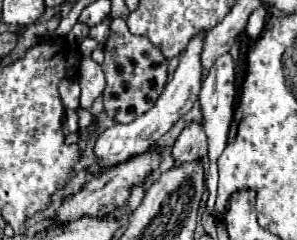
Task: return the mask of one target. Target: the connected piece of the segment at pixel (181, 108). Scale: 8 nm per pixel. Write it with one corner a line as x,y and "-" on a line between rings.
198,32
196,36
192,36
192,40
188,42
188,46
186,46
186,50
182,54
182,60
180,60
180,64
178,64
178,68
176,68
176,72
172,76
172,80
166,84
164,92
160,94
156,104
146,114
138,116
136,120
132,120
128,124
110,126
102,134
98,134
96,146
94,146
94,154
98,156
98,162
88,166
88,172
98,174
98,170
102,166
116,166
116,164
122,164
122,162
130,160
136,154
146,152
150,146
156,144
156,140
160,140
172,128
172,124
176,120
180,120
184,114
190,112
192,104
198,100
198,92
200,92
200,84
202,84
202,60
200,60
200,54
202,54
204,38
206,38
206,32

